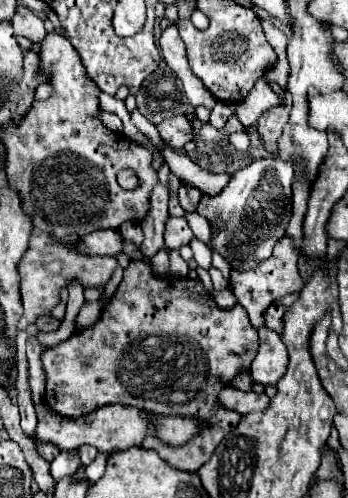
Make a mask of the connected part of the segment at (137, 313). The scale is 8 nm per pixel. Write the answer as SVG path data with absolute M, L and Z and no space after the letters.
M134 260L128 264L128 268L124 268L124 278L114 296L106 302L100 320L92 328L74 332L70 340L64 340L60 346L54 346L42 354L42 364L46 370L44 402L54 412L60 412L60 416L68 418L86 416L88 412L108 404L136 406L164 416L192 416L202 424L202 432L198 432L192 442L172 448L148 436L144 448L156 450L174 468L198 472L198 468L212 458L212 452L220 440L240 422L240 416L234 410L228 410L218 402L218 392L230 386L236 374L250 372L250 362L256 356L256 350L258 332L250 324L248 314L240 304L236 304L232 310L222 310L214 304L200 280L174 276L158 278L150 264Z

